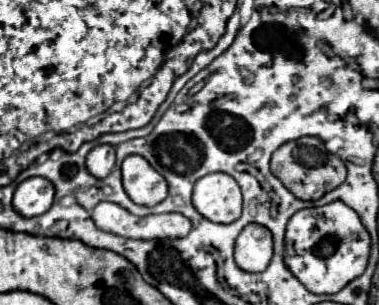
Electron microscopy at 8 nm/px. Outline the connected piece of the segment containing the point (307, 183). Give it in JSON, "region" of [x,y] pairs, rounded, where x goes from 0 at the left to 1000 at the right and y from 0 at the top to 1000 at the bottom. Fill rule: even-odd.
{"region":[[[802,446],[770,466],[744,472],[723,505],[712,531],[718,570],[792,656],[839,656],[860,630],[892,616],[913,590],[913,544],[908,531],[871,505],[855,485],[855,466],[828,452],[828,446]]]}

